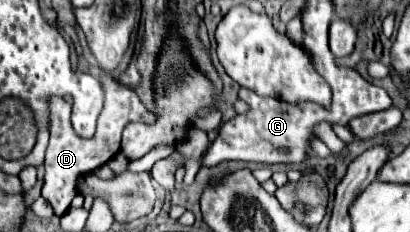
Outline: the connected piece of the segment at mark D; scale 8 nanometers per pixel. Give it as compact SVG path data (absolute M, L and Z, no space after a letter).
M104 78L104 92L106 92L106 100L104 100L104 108L98 116L98 128L96 134L92 136L92 140L82 140L71 123L72 106L60 97L53 97L53 106L56 106L56 118L54 124L50 124L50 142L46 148L46 176L44 176L44 186L42 186L42 196L52 204L54 214L62 216L68 208L72 198L78 194L78 178L100 168L102 164L106 164L118 150L120 150L120 136L122 130L128 122L146 122L152 124L156 120L156 116L144 108L144 104L138 100L136 92L130 90L128 86L118 84L114 78Z

